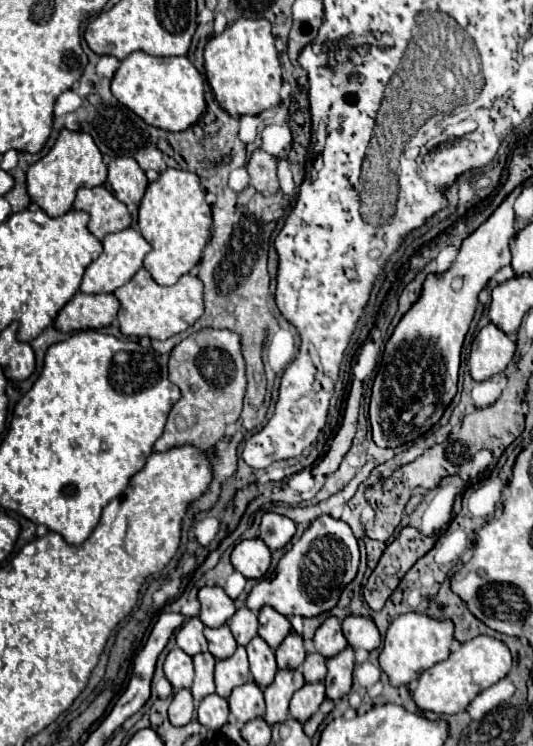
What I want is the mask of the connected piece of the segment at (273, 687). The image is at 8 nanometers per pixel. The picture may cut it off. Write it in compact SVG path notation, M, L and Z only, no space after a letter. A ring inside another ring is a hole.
M299 669L293 671L277 671L275 681L263 689L265 693L265 721L269 725L273 723L283 723L289 717L289 701L293 693L305 683L303 675Z

